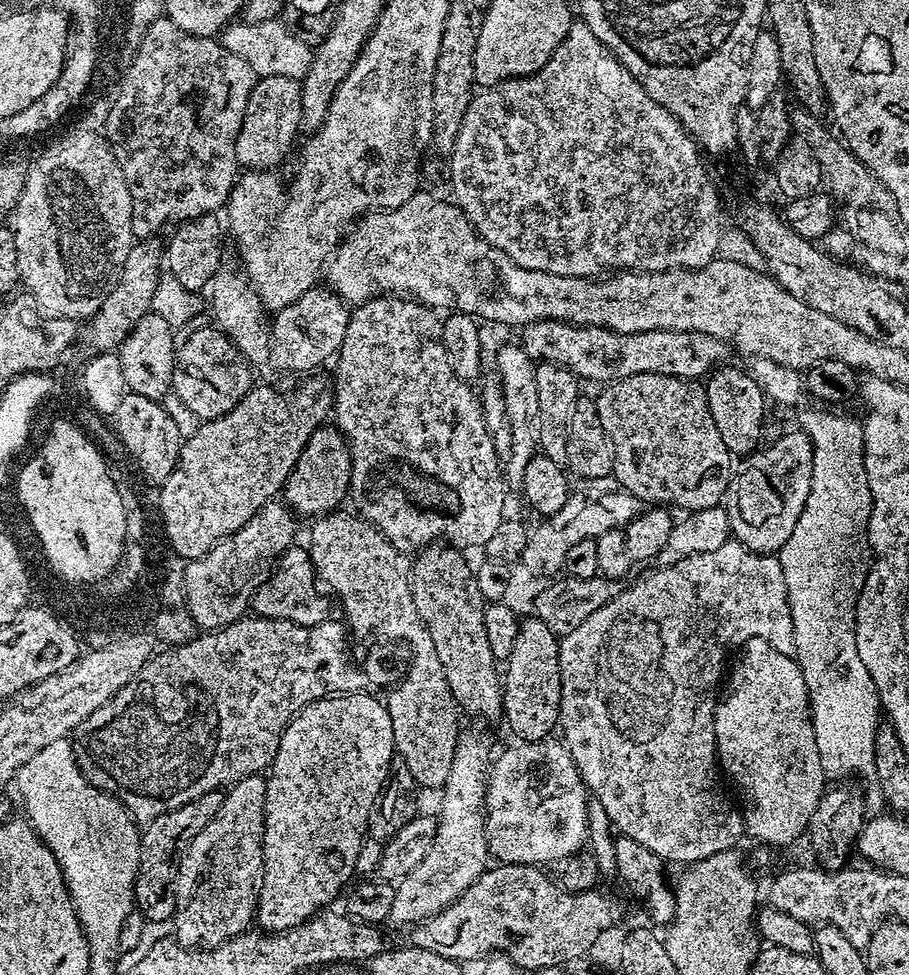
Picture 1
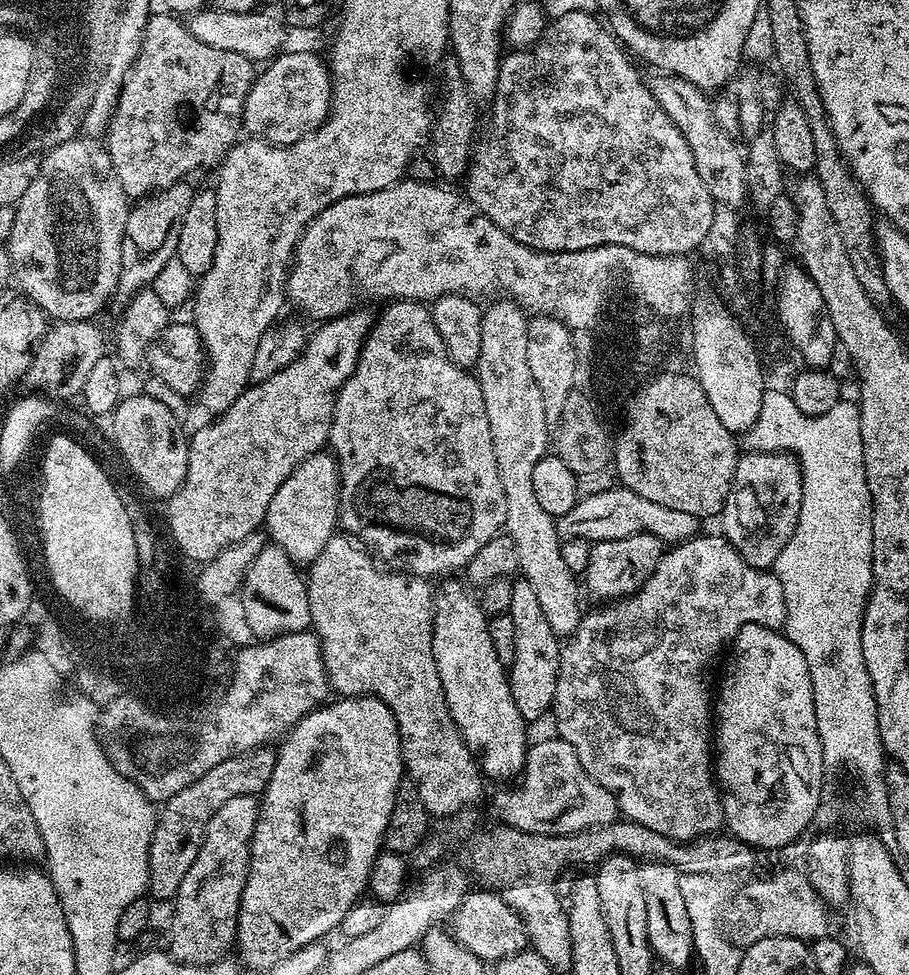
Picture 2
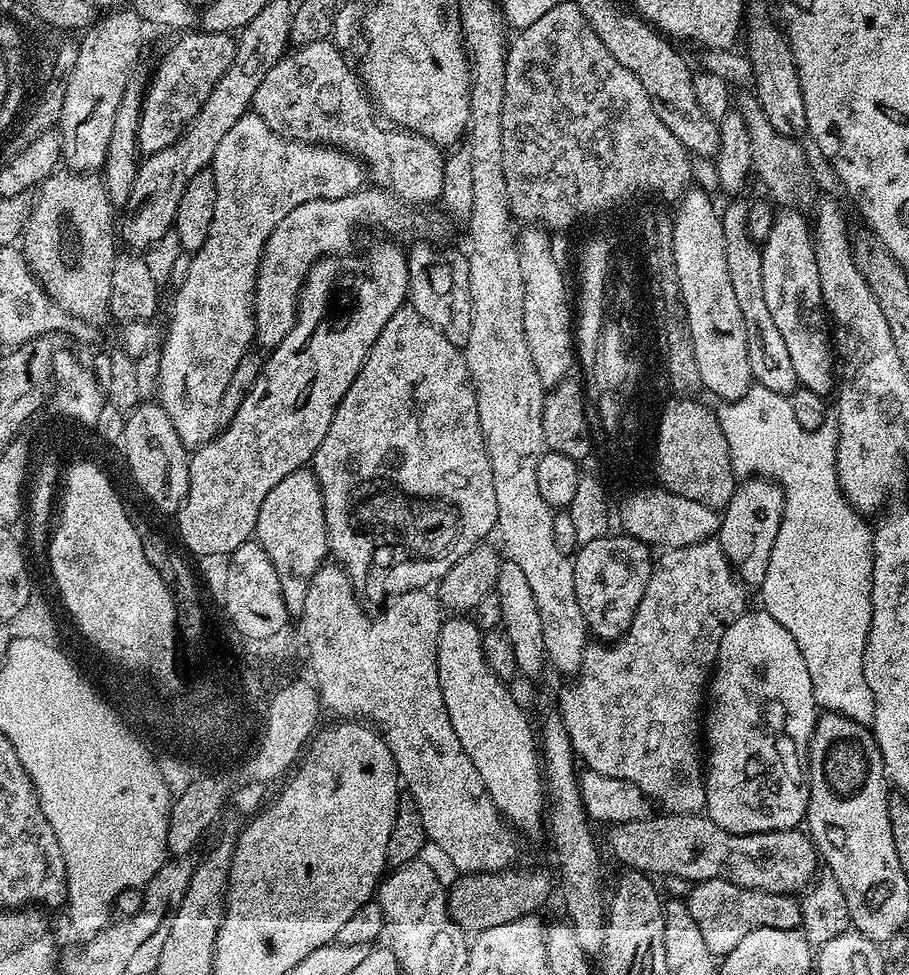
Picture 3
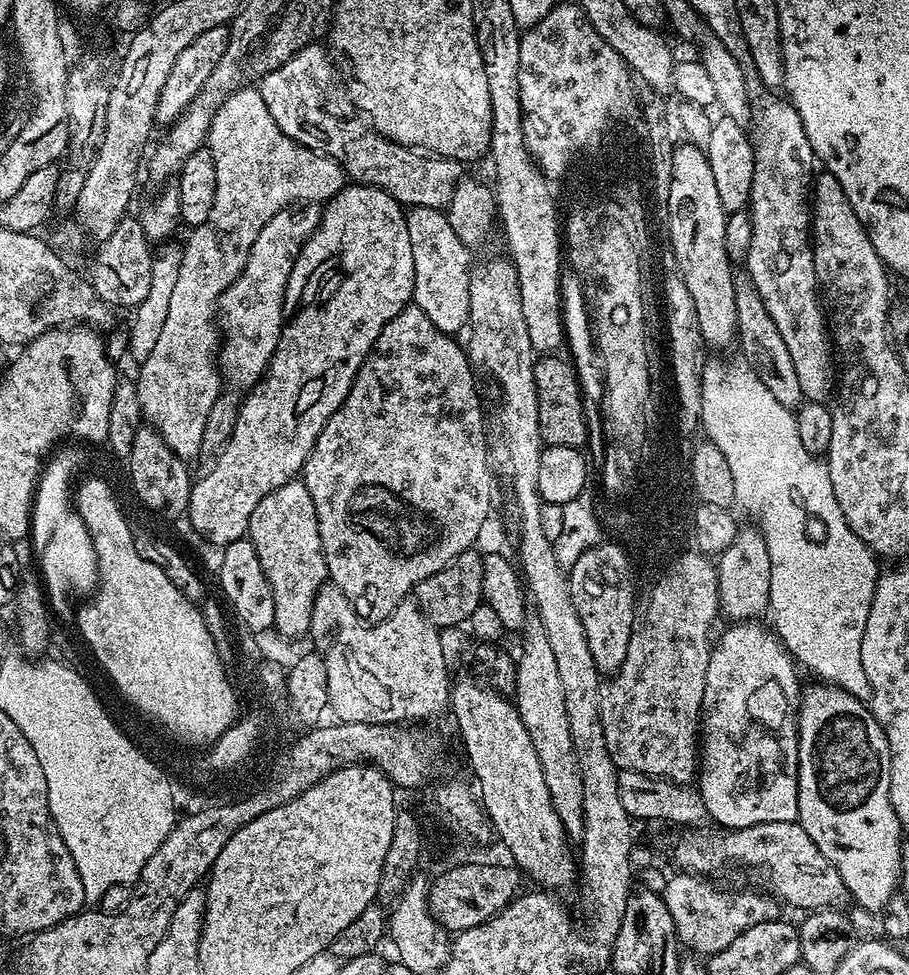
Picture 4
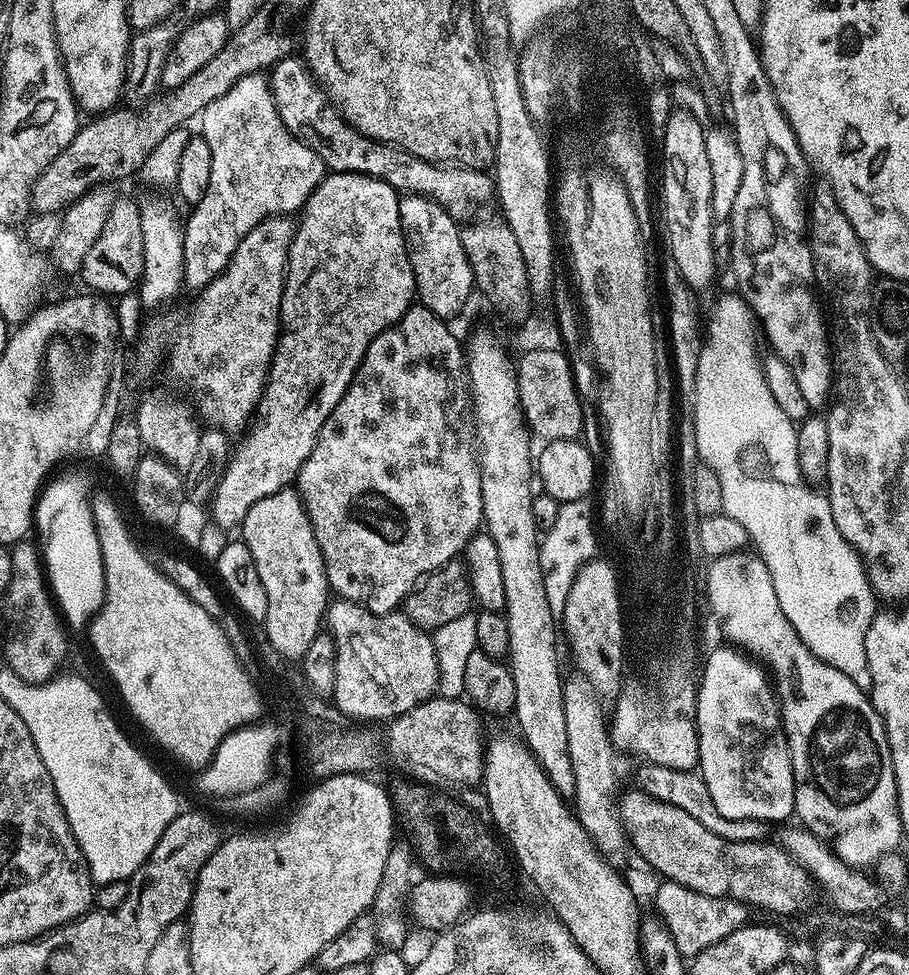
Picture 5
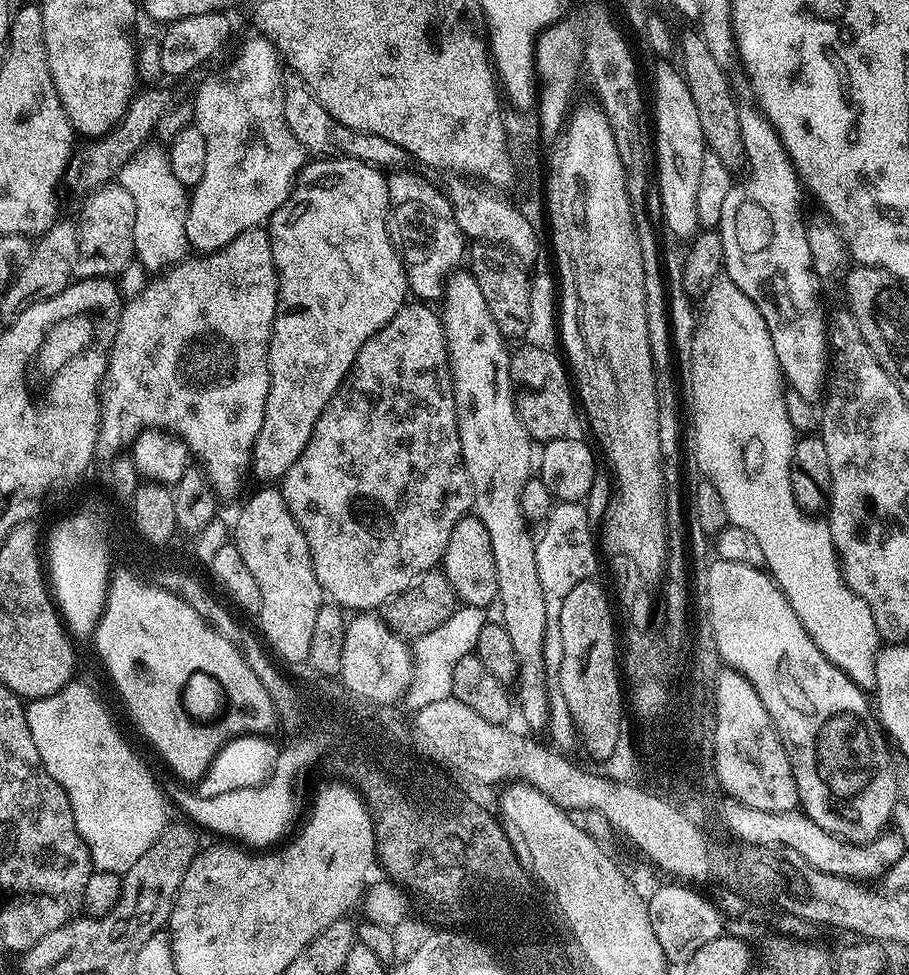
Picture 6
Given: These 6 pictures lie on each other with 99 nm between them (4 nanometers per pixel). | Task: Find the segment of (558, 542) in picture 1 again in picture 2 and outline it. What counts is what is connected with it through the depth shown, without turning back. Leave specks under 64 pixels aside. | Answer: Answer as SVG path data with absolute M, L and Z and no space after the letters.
M613 486L599 494L579 497L574 507L557 519L561 537L582 537L592 543L614 541L634 534L654 534L666 544L683 543L699 533L700 520L687 512L666 508L623 486Z

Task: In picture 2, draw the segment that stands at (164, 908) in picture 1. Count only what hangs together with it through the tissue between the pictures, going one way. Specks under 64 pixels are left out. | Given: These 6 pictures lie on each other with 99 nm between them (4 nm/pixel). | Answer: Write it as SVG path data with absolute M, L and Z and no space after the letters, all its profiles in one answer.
M268 746L226 758L226 762L220 762L214 766L214 770L206 770L206 774L186 786L186 790L178 790L174 798L163 801L148 855L148 892L153 901L175 901L182 886L182 878L186 878L186 870L190 870L190 866L194 866L194 858L198 858L200 844L210 826L210 818L214 818L214 814L218 814L218 810L222 810L230 798L259 797L268 784L275 761L276 752Z

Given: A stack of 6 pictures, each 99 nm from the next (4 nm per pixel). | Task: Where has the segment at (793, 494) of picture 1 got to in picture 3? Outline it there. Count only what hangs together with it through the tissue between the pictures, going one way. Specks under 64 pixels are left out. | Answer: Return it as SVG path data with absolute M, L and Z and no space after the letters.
M767 478L745 479L723 509L718 533L720 548L745 585L758 586L766 578L766 570L770 570L774 538L778 538L778 526L783 513L784 492L776 481Z

